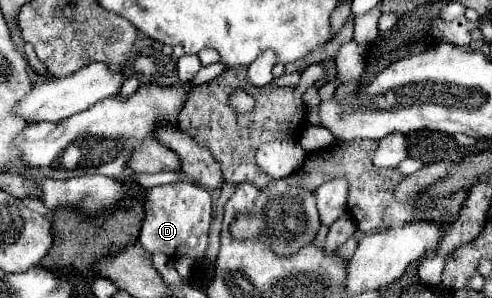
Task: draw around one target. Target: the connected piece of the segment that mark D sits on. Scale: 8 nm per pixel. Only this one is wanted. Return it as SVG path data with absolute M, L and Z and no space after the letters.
M193 182L155 186L147 192L145 220L141 226L139 242L147 252L163 252L169 258L175 258L179 254L201 258L207 248L209 226L211 226L211 196L205 188Z

